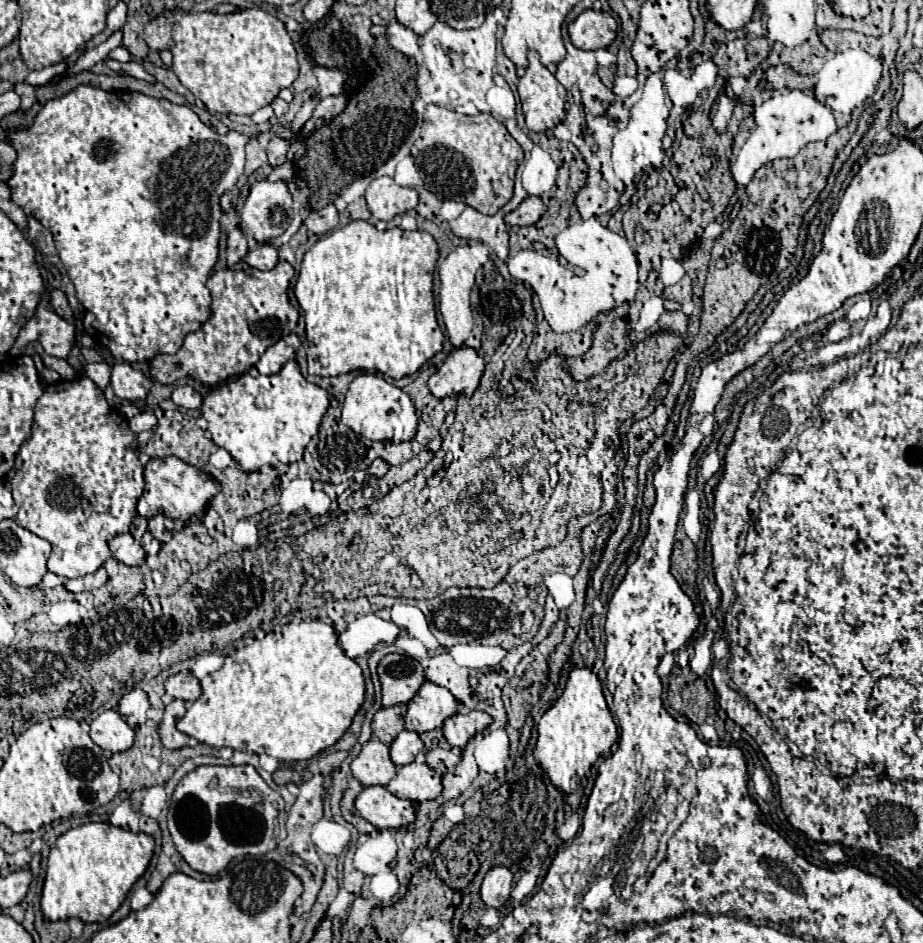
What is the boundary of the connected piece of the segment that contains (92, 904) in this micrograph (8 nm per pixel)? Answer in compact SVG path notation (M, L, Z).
M87 823L63 833L49 853L47 875L41 895L41 909L45 919L59 921L69 917L79 917L83 923L103 923L107 921L119 905L125 901L133 883L145 873L155 849L155 839L147 833L133 833L129 829L115 827L111 823Z

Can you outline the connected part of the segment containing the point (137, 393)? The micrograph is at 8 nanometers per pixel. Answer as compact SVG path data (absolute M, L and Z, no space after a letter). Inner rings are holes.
M117 363L111 369L111 385L117 397L135 403L147 397L151 381L129 363Z

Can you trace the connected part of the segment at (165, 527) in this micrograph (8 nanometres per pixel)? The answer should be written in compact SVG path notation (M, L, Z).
M155 515L149 519L149 533L161 543L165 543L173 537L173 527L175 527L175 523L165 515Z

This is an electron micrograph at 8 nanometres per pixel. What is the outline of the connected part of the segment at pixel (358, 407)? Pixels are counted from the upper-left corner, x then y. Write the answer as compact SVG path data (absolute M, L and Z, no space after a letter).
M359 373L351 381L343 403L341 423L371 441L401 443L413 439L417 433L417 413L409 395L375 373Z

